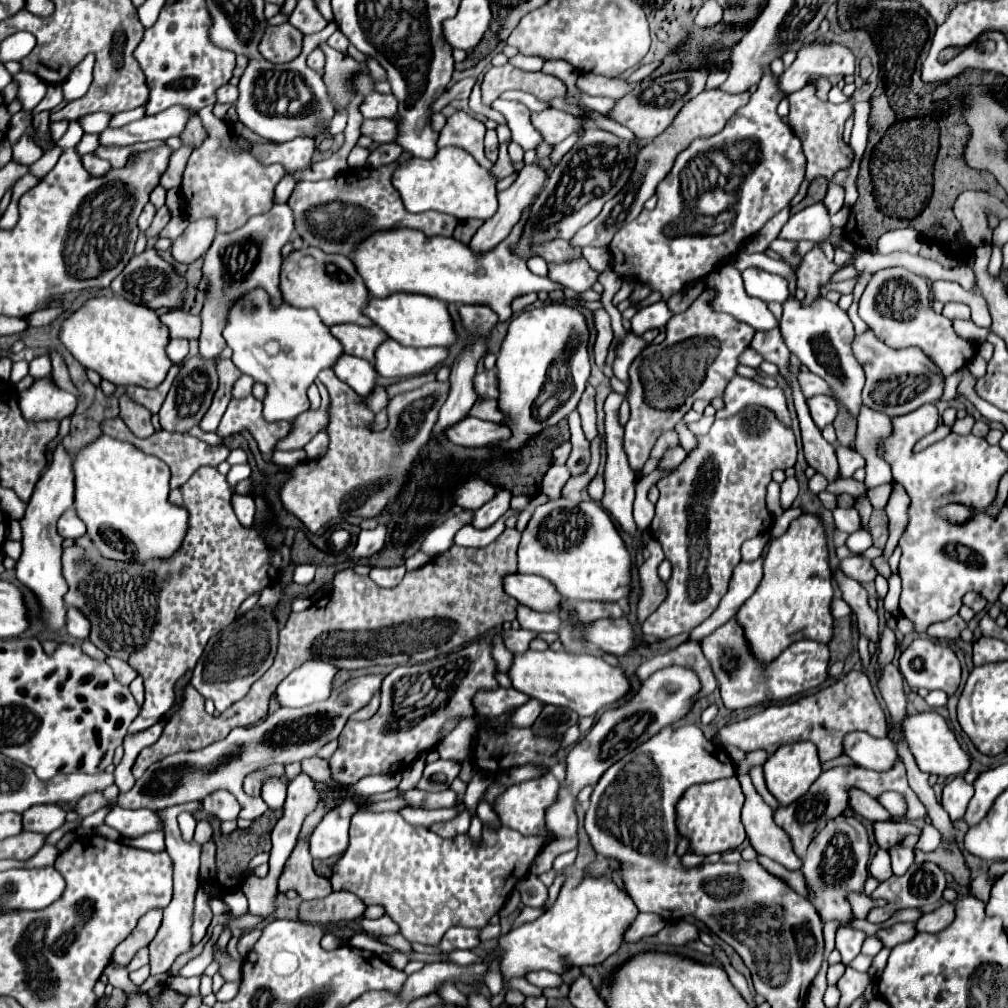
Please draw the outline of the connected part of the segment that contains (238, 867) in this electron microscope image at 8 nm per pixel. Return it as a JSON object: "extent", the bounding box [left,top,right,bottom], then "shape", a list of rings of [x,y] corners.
{"extent":[194,809,281,889],"shape":[[[279,809],[267,811],[265,815],[257,817],[257,819],[251,823],[249,829],[245,829],[245,831],[237,829],[237,831],[233,831],[233,833],[229,833],[229,835],[223,835],[220,832],[220,822],[218,819],[212,815],[207,815],[203,810],[194,813],[194,817],[197,821],[205,818],[210,821],[212,825],[214,825],[214,822],[217,822],[217,827],[215,827],[215,833],[213,835],[215,842],[219,839],[219,843],[217,843],[217,853],[219,853],[219,859],[221,859],[221,861],[227,861],[227,863],[217,863],[217,873],[219,873],[219,875],[217,875],[217,883],[219,883],[221,887],[225,887],[225,889],[235,887],[235,885],[237,885],[237,879],[239,879],[239,875],[241,875],[241,871],[249,865],[249,861],[251,861],[257,853],[267,851],[267,849],[265,849],[265,843],[267,843],[267,841],[269,841],[269,849],[271,849],[271,839],[269,839],[269,835],[271,835],[271,829],[273,829],[273,825],[277,823],[279,815],[281,815]]]}

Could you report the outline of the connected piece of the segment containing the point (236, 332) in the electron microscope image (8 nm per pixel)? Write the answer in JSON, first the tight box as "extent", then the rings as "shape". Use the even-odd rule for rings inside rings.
{"extent":[223,289,343,421],"shape":[[[255,289],[235,303],[223,337],[233,349],[231,359],[241,373],[267,385],[267,397],[263,399],[263,417],[267,421],[293,421],[299,413],[307,411],[310,407],[307,387],[317,379],[319,371],[331,369],[339,355],[343,355],[339,339],[323,325],[317,311],[297,309],[289,303],[275,309],[263,289]]]}

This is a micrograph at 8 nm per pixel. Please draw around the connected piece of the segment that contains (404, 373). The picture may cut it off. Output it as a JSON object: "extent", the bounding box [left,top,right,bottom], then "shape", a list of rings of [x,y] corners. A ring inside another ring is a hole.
{"extent":[375,339,449,377],"shape":[[[387,339],[375,353],[375,369],[383,377],[415,377],[433,371],[449,357],[447,347],[403,347],[393,339]]]}

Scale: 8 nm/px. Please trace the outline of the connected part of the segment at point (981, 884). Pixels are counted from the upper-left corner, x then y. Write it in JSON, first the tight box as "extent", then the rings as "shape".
{"extent":[971,875,993,901],"shape":[[[979,875],[977,879],[971,881],[971,893],[975,893],[979,899],[987,901],[987,899],[989,899],[991,885],[993,885],[993,881],[989,879],[989,875]]]}

